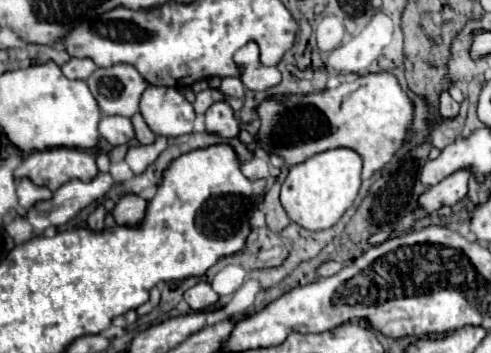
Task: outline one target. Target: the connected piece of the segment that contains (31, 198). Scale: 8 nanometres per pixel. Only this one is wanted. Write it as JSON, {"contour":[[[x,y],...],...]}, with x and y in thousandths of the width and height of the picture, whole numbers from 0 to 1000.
{"contour":[[[53,504],[37,510],[33,527],[37,527],[33,544],[37,544],[37,567],[41,567],[37,578],[41,578],[45,595],[61,595],[69,578],[106,561],[106,544],[102,544],[98,533],[90,533],[90,527],[73,527],[73,521],[65,521],[65,516],[53,510]]]}

